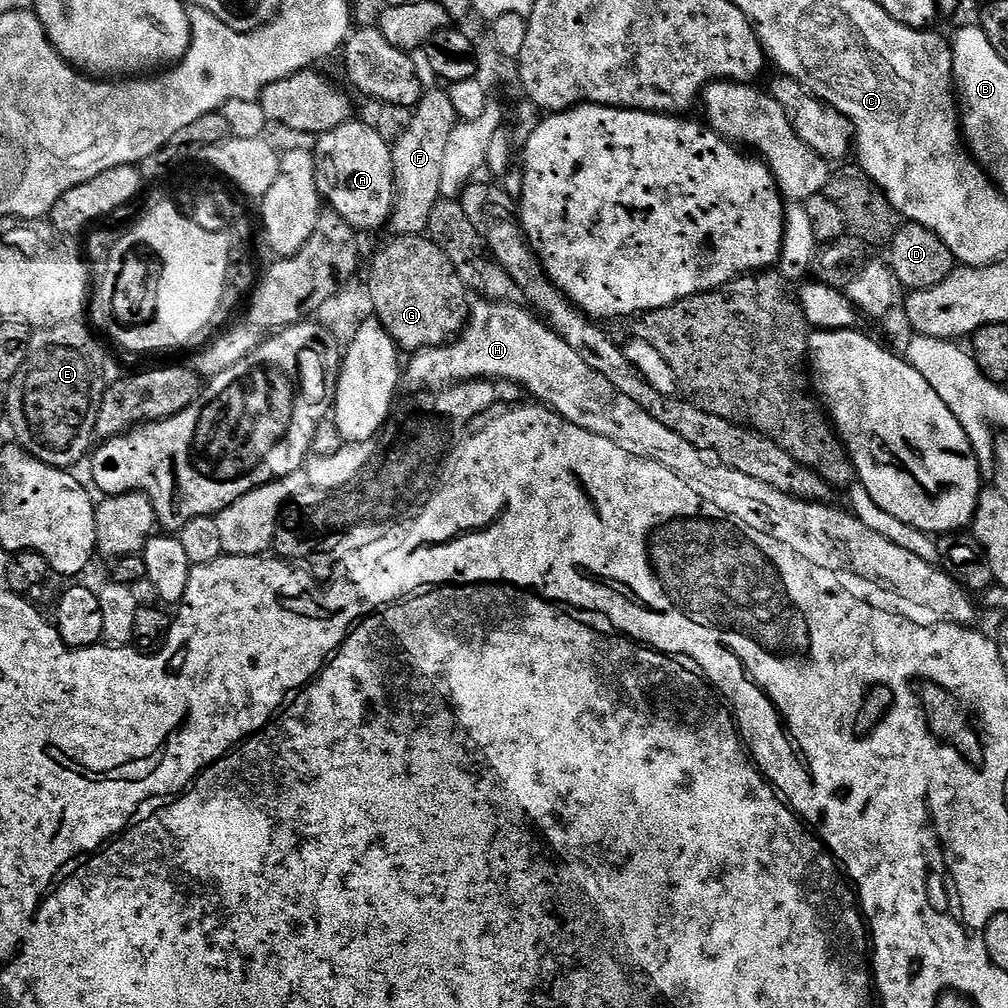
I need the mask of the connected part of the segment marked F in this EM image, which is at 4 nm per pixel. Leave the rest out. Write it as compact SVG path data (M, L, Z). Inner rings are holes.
M443 87L429 88L416 103L404 133L392 144L392 161L396 175L396 206L392 210L392 236L418 236L427 233L430 210L440 199L442 190L442 162L446 142L454 130L458 117L449 93Z

